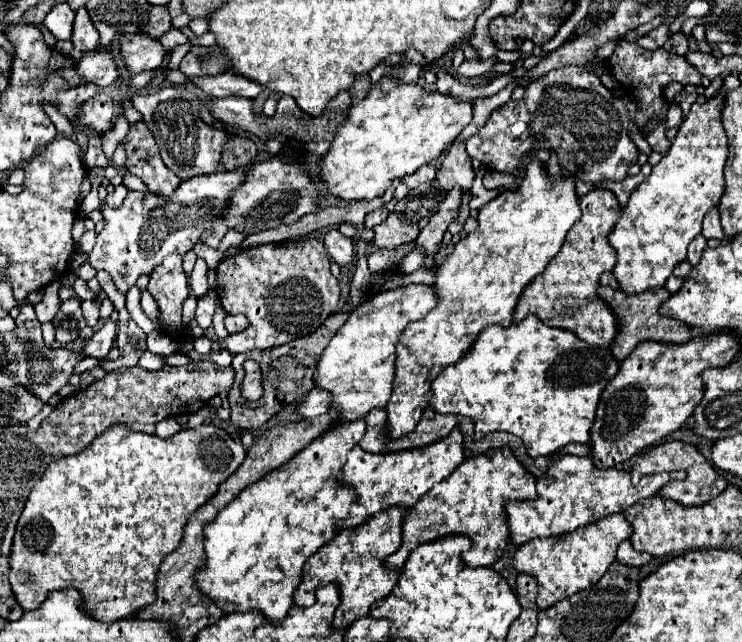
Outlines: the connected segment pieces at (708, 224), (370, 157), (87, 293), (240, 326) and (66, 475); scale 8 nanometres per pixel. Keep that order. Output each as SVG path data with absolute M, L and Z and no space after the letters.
M712 208L708 210L706 218L704 218L704 226L702 226L702 236L706 240L710 238L724 238L724 232L722 232L722 226L720 226L720 214L718 214L718 208Z
M388 76L382 78L382 84L388 92L382 92L382 88L372 86L364 100L350 104L346 120L338 126L328 152L322 156L318 178L326 184L328 194L334 198L350 202L382 196L394 180L402 180L404 176L414 174L420 166L436 162L440 154L458 138L462 128L472 120L470 102L456 102L454 98L442 96L438 92L428 94L420 86L412 84L396 84Z
M77 278L73 284L73 289L77 294L77 297L82 301L93 300L95 295L93 291L88 287L87 282L81 278Z
M226 316L226 330L230 332L230 334L236 334L236 332L242 332L242 330L246 330L250 326L250 322L244 318L244 316Z
M112 426L106 432L102 432L96 440L92 440L90 446L86 446L86 450L82 450L80 454L74 456L64 456L60 460L50 462L50 466L46 468L42 480L32 488L28 502L24 506L24 512L20 514L18 526L16 526L16 534L14 534L14 544L12 544L12 554L10 554L10 586L12 592L16 596L16 602L20 606L24 606L24 610L36 610L36 606L40 606L40 602L44 602L44 598L48 596L48 592L58 590L58 588L76 588L82 594L84 606L88 610L88 614L92 614L92 618L100 620L100 622L114 622L114 620L122 620L128 618L132 612L142 610L144 606L152 604L156 600L154 596L154 582L156 582L156 572L160 562L164 560L166 554L170 554L182 538L182 530L184 524L188 522L188 516L202 506L204 502L208 502L218 486L236 472L236 468L244 462L246 458L246 450L240 442L232 440L232 436L228 436L222 428L218 426L198 426L192 430L180 430L176 436L162 440L156 434L140 434L140 432L132 432L126 426Z

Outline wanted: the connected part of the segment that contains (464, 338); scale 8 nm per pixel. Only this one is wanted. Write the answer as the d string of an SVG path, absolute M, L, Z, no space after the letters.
M540 160L526 166L520 190L502 192L480 208L478 228L460 238L454 250L436 266L436 306L416 322L410 322L396 344L396 376L392 398L386 404L388 438L410 434L432 398L432 380L450 364L456 364L476 336L490 324L510 326L516 302L532 278L544 272L552 256L560 252L566 232L580 218L574 176L552 180Z

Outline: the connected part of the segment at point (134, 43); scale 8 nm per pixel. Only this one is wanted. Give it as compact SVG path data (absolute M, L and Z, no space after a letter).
M122 34L118 44L124 68L132 74L158 68L166 56L166 50L158 40L146 38L142 34Z

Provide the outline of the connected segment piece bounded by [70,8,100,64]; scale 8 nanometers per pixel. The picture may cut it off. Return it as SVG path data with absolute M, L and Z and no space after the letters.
M80 8L80 10L76 12L74 32L72 32L72 44L74 44L74 48L72 48L72 52L70 52L72 60L78 64L80 58L82 58L82 54L94 50L98 38L100 38L100 36L96 34L96 28L92 26L92 22L90 22L90 18L88 18L88 12L86 12L84 8Z

